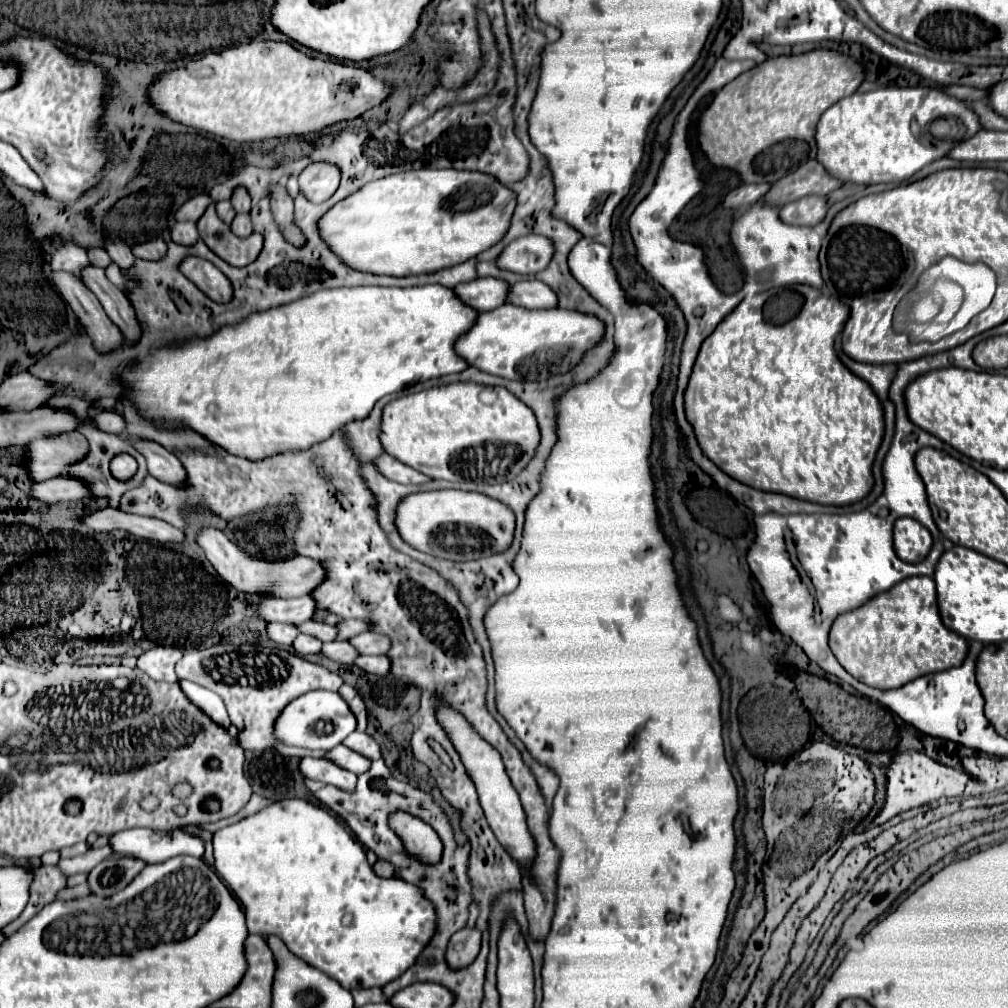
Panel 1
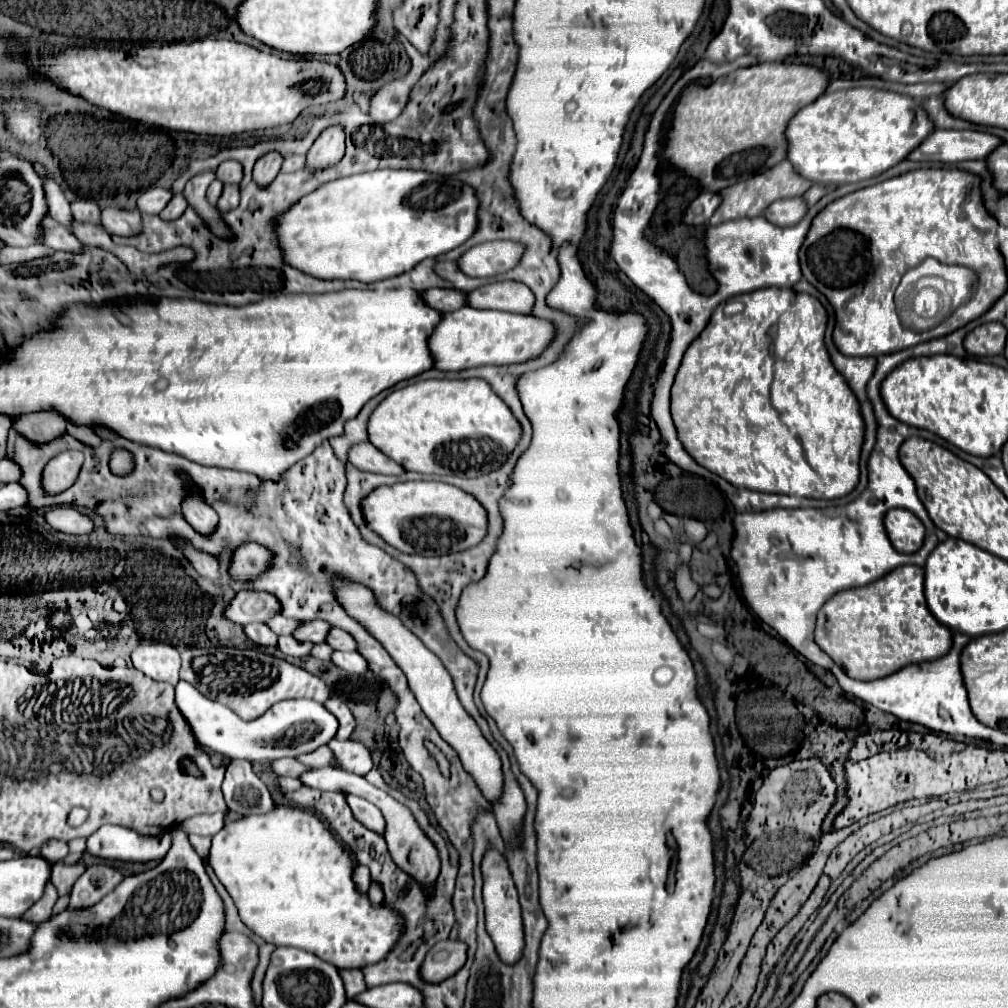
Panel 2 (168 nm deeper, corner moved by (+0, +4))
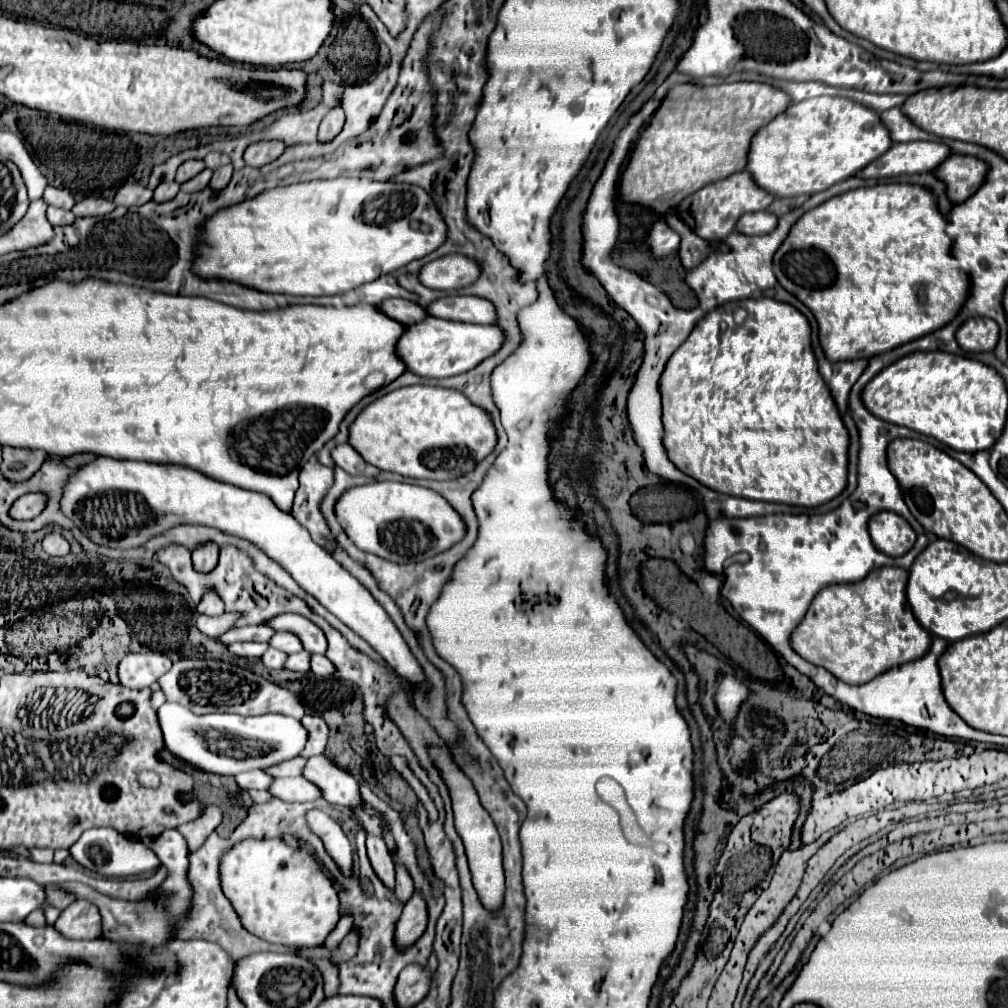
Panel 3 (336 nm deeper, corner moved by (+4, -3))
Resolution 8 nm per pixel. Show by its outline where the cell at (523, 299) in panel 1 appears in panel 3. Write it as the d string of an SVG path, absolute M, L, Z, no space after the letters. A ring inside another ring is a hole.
M445 296L431 302L425 312L435 318L469 322L469 324L493 324L493 306L477 296Z

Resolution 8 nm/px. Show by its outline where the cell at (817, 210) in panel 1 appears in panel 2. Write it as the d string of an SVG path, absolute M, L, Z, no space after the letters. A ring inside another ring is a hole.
M791 197L791 199L779 199L767 207L763 213L765 219L769 219L773 225L785 227L785 225L797 225L807 215L807 201L803 197Z

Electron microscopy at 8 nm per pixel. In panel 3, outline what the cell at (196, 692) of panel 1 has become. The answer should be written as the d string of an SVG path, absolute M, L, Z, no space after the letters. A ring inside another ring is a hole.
M165 702L157 710L157 718L163 732L165 750L169 750L175 758L187 762L193 768L203 770L207 766L207 772L219 776L235 776L239 772L257 768L265 770L273 764L295 758L303 750L307 738L307 732L299 720L281 714L265 714L253 718L243 718L237 714L195 716L185 706ZM205 732L225 732L225 738L217 738L217 746L209 746L205 740ZM253 742L257 742L259 746L255 746Z

